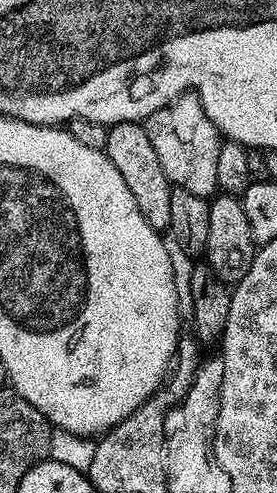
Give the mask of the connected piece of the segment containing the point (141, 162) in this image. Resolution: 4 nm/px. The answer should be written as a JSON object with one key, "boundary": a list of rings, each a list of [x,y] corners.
{"boundary":[[[115,122],[108,127],[109,135],[104,151],[115,164],[119,176],[123,176],[131,196],[135,196],[135,204],[139,204],[139,212],[143,212],[143,220],[151,224],[158,232],[168,231],[171,224],[171,185],[168,176],[163,172],[163,164],[159,164],[159,155],[151,145],[151,136],[147,136],[141,122]]]}

